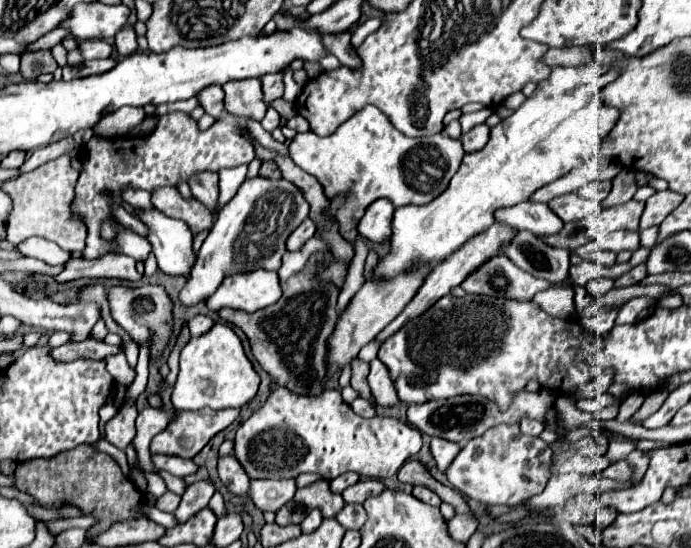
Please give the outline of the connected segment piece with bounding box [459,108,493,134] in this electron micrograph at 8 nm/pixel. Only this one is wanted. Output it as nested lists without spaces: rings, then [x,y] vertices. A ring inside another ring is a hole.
[[[484,108],[482,109],[482,111],[463,114],[459,118],[459,122],[461,123],[462,133],[465,134],[469,132],[476,125],[484,123],[487,120],[487,118],[492,114],[492,112],[493,111],[491,111],[491,109]]]

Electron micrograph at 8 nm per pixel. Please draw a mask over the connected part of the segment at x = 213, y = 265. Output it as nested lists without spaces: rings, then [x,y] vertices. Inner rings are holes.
[[[259,175],[247,179],[239,187],[237,195],[227,205],[223,205],[211,233],[203,241],[197,263],[179,295],[181,303],[195,305],[205,301],[229,273],[245,273],[253,269],[277,271],[279,261],[287,251],[287,237],[307,219],[307,213],[309,205],[303,193],[299,193],[291,181],[283,181],[283,177],[279,181],[263,179]]]

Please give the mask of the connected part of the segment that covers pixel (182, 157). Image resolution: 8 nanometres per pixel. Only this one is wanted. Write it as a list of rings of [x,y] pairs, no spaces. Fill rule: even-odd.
[[[173,111],[167,113],[159,119],[159,125],[155,127],[155,131],[151,131],[149,135],[141,135],[141,137],[123,137],[123,139],[109,139],[109,137],[91,137],[89,143],[85,143],[85,151],[83,151],[83,163],[81,163],[81,175],[75,187],[75,199],[71,203],[71,211],[75,217],[79,217],[85,227],[87,227],[87,241],[85,241],[85,249],[83,249],[83,257],[87,259],[97,259],[101,255],[107,253],[125,253],[135,257],[137,261],[147,259],[147,255],[151,252],[151,245],[148,240],[135,233],[133,229],[117,223],[117,233],[115,233],[115,241],[103,241],[103,237],[99,237],[99,229],[103,225],[103,221],[107,219],[115,219],[111,205],[123,205],[123,201],[119,201],[119,193],[123,193],[123,189],[147,189],[147,191],[155,191],[157,187],[177,187],[177,183],[187,183],[195,173],[205,173],[205,171],[213,171],[217,173],[219,169],[227,169],[227,167],[237,167],[243,163],[249,163],[255,157],[255,145],[251,145],[251,133],[249,133],[249,123],[255,121],[253,117],[235,117],[231,113],[225,113],[225,117],[217,119],[215,125],[211,125],[209,129],[201,131],[199,123],[189,115],[189,113],[181,113],[181,111]]]

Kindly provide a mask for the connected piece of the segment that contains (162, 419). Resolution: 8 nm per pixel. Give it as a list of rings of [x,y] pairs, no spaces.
[[[145,407],[141,411],[141,417],[137,419],[137,435],[135,435],[135,441],[131,443],[135,447],[135,453],[137,453],[138,464],[143,471],[149,471],[149,473],[158,473],[158,469],[153,467],[151,463],[151,453],[149,453],[149,443],[151,439],[163,431],[169,421],[171,421],[173,413],[171,411],[165,411],[165,409],[153,409],[153,407]]]

